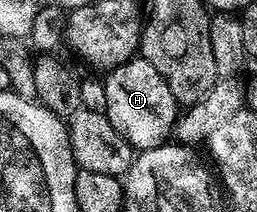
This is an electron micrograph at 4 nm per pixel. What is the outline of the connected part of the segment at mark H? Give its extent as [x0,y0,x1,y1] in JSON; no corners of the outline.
[103,56,178,151]

